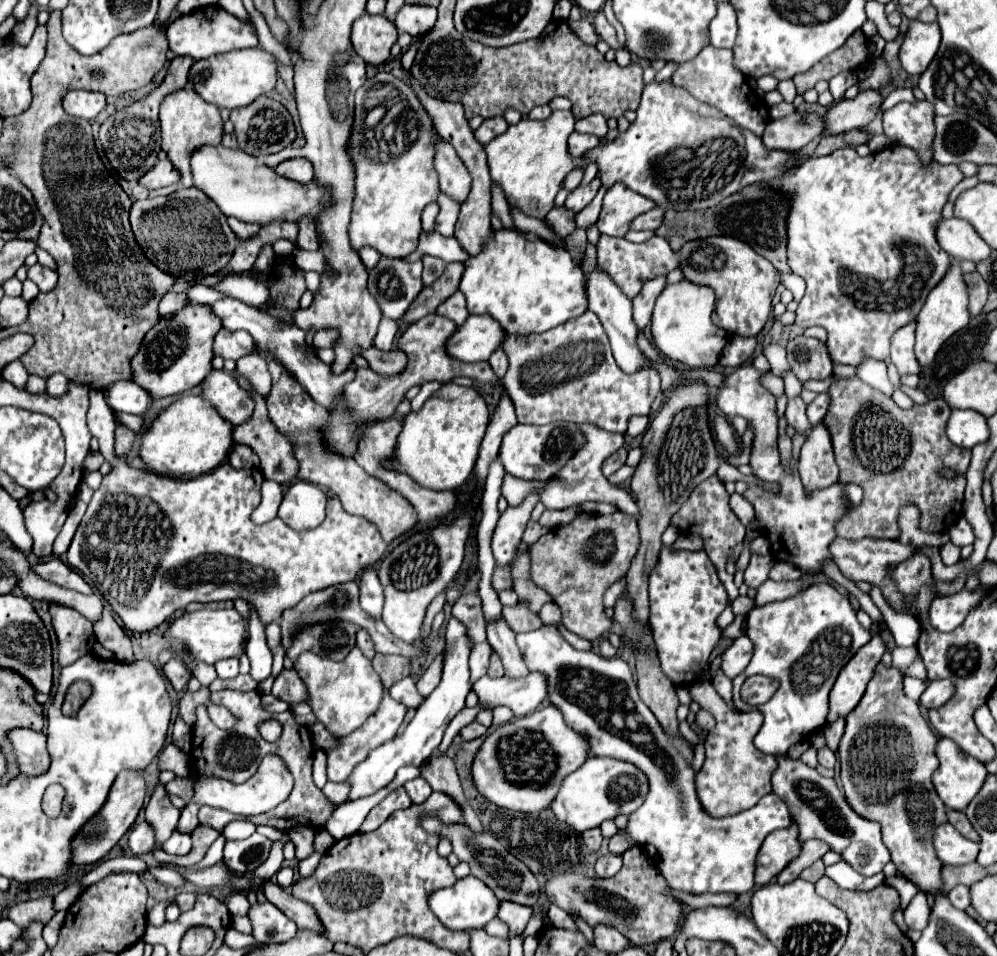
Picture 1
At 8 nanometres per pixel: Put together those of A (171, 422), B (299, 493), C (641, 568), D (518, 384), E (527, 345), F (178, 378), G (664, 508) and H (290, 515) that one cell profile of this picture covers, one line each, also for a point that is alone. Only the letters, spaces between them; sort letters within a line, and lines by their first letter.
A
B H
C G
D E
F

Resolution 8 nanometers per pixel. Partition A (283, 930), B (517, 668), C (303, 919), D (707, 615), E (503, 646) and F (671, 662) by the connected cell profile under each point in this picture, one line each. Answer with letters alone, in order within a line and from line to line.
A
B E
C
D F

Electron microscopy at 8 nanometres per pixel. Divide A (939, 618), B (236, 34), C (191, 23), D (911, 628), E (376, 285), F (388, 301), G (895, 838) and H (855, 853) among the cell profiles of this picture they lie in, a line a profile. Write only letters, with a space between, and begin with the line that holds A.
A
B C
D
E F
G
H

